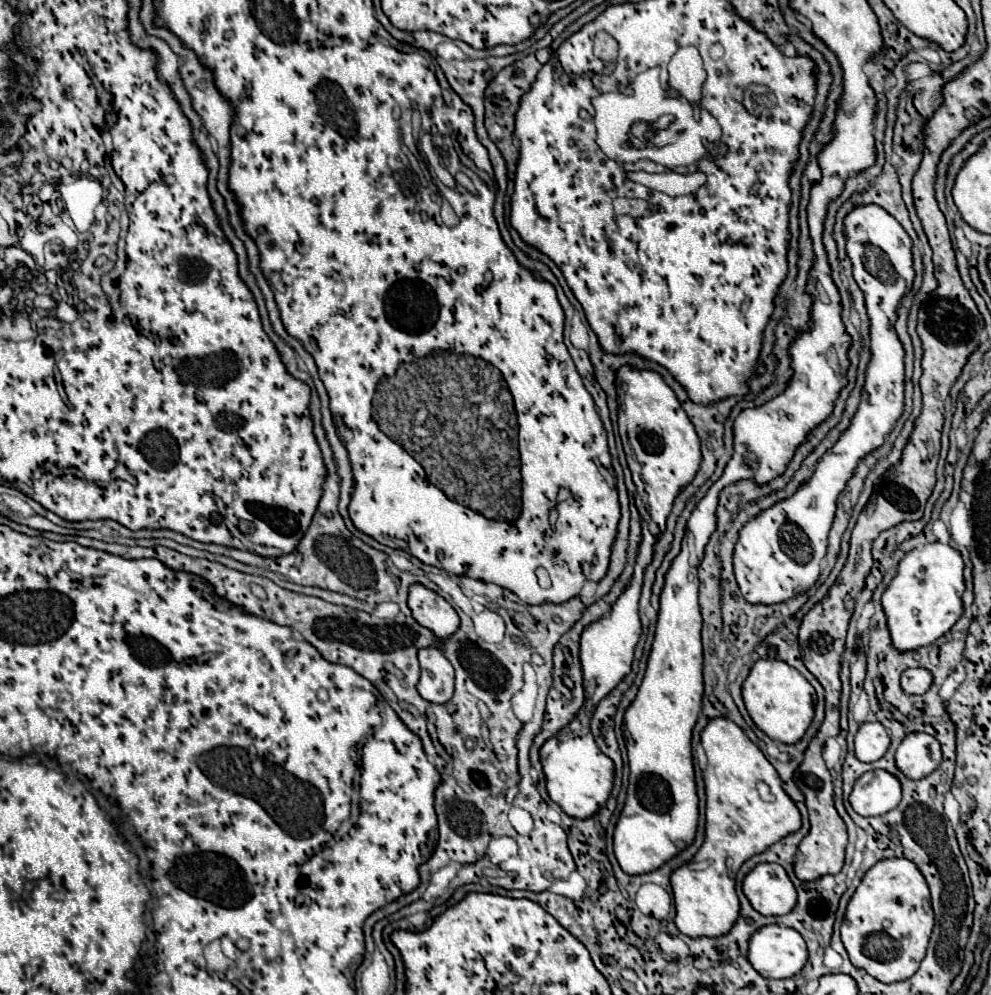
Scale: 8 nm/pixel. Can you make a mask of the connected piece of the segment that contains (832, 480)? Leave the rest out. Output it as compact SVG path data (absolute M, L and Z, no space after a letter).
M856 205L846 217L844 217L844 235L846 235L846 253L852 261L852 273L854 281L858 283L860 291L864 293L866 313L870 319L870 363L866 367L866 381L864 389L860 393L860 405L848 425L846 431L838 437L836 445L830 447L816 463L814 473L794 491L792 497L774 503L768 509L762 509L752 521L748 521L740 533L738 543L734 547L734 575L738 581L738 587L748 603L782 603L790 597L796 597L798 593L808 591L818 575L820 575L820 561L826 555L826 541L828 531L834 519L836 511L836 497L844 489L846 481L852 477L854 467L858 459L880 447L886 439L886 435L892 431L894 423L902 415L904 409L904 349L902 343L896 337L894 331L894 319L896 319L896 307L898 301L904 297L904 293L912 287L914 269L912 269L912 241L908 233L904 233L902 225L890 215L880 209L880 205Z

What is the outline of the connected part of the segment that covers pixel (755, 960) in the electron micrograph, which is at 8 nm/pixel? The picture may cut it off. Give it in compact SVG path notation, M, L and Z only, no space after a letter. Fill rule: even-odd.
M766 925L752 933L748 961L768 979L786 979L796 975L808 959L802 935L790 927Z

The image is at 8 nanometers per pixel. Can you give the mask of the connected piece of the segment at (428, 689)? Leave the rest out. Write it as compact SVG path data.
M420 649L420 681L416 685L420 697L430 703L448 703L454 693L454 667L438 649Z

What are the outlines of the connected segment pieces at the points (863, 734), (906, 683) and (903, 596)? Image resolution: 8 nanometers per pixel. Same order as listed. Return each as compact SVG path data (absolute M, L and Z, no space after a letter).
M862 723L854 737L856 757L864 763L878 761L890 745L890 739L880 723Z
M916 667L916 669L906 669L906 671L902 673L902 677L900 677L902 691L904 691L904 693L910 693L910 695L912 695L912 693L916 693L916 695L926 693L928 687L930 687L930 683L932 683L930 671L920 669L920 667Z
M928 543L908 551L898 563L898 571L882 593L882 607L888 621L888 631L894 649L900 653L916 651L934 643L962 615L964 593L964 561L956 549L942 543Z

